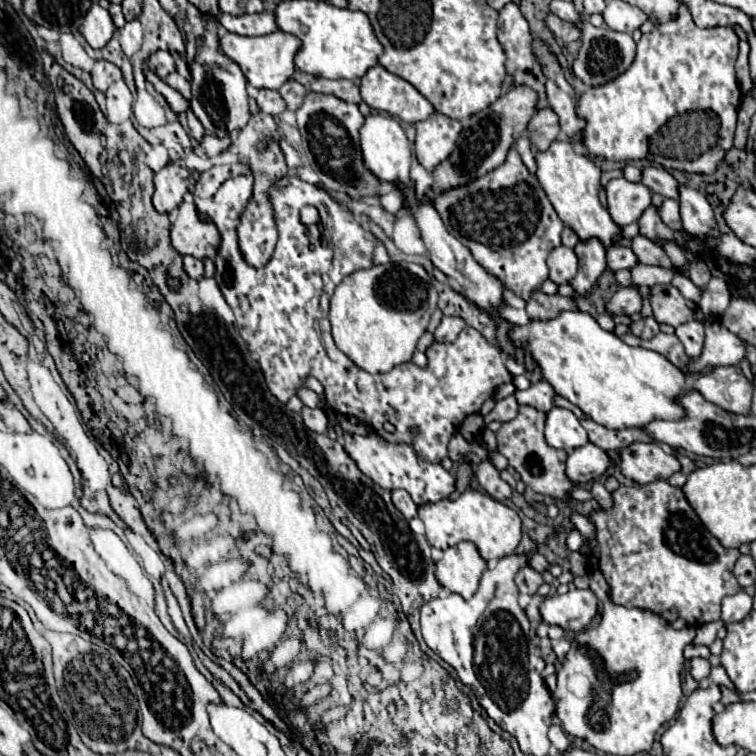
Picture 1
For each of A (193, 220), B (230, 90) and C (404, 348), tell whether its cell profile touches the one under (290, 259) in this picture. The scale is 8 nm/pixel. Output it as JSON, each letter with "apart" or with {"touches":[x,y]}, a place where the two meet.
{"A":{"touches":[220,236]},"B":{"touches":[241,127]},"C":{"touches":[333,337]}}

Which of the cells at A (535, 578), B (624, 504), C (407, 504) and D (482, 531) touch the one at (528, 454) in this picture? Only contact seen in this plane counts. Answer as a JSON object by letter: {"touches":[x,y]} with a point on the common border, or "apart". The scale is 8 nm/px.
{"A":"apart","B":"apart","C":"apart","D":"apart"}

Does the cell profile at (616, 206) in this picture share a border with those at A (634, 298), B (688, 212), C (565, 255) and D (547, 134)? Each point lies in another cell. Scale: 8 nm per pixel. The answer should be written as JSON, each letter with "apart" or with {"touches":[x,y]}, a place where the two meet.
{"A":"apart","B":"apart","C":"apart","D":"apart"}

